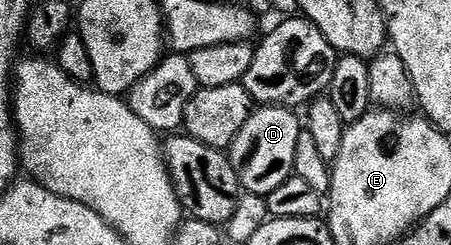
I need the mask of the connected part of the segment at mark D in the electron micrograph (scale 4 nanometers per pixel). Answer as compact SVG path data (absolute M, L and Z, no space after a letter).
M258 105L247 124L243 124L239 136L235 136L227 153L244 193L264 196L275 192L283 180L294 177L295 147L299 145L303 122L293 114L296 113L288 106Z

